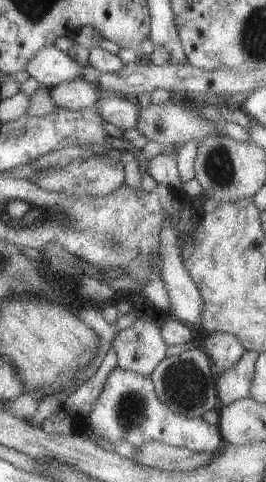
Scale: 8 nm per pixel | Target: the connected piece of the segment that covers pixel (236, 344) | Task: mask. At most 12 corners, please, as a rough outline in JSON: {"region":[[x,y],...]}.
{"region":[[210,333],[204,348],[216,378],[245,351],[237,336]]}

